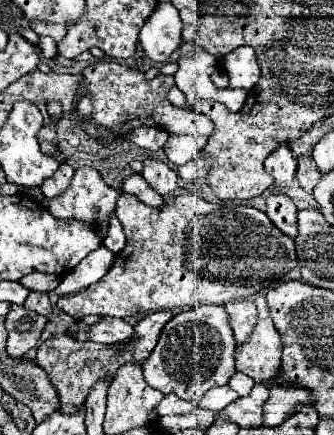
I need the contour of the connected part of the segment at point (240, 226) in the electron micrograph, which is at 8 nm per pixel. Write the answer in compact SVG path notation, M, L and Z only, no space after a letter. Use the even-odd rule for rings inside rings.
M121 193L115 214L122 225L127 245L132 244L128 248L133 247L133 257L127 257L125 245L99 283L89 285L81 293L59 297L57 307L75 319L87 315L109 315L125 319L163 309L173 311L177 307L195 307L201 303L223 305L237 299L249 299L261 289L269 287L273 281L283 279L297 265L293 239L283 235L263 211L253 207L217 205L206 202L196 194L185 194L177 195L169 199L163 208L155 209L141 203L135 195Z

